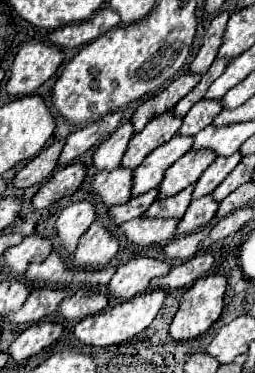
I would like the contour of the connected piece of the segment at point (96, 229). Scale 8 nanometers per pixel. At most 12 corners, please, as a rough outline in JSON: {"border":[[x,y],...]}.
{"border":[[101,223],[79,239],[73,265],[101,269],[117,255],[119,239]]}

